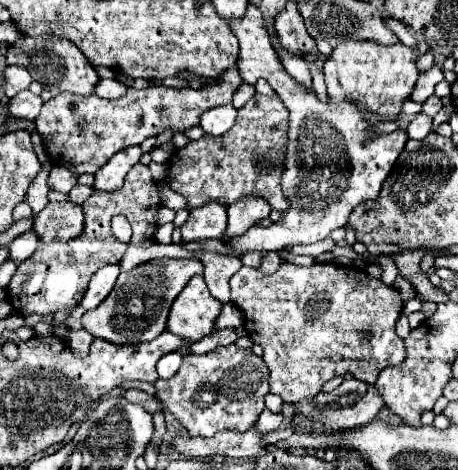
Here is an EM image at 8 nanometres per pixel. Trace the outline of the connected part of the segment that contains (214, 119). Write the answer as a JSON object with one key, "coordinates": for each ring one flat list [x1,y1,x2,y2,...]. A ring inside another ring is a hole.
{"coordinates":[[224,105,224,107,214,107,214,109,208,109,206,113,202,113,200,117,200,127,206,135,222,135,226,133,232,125,234,125,234,119,236,119,236,109,232,105]]}

